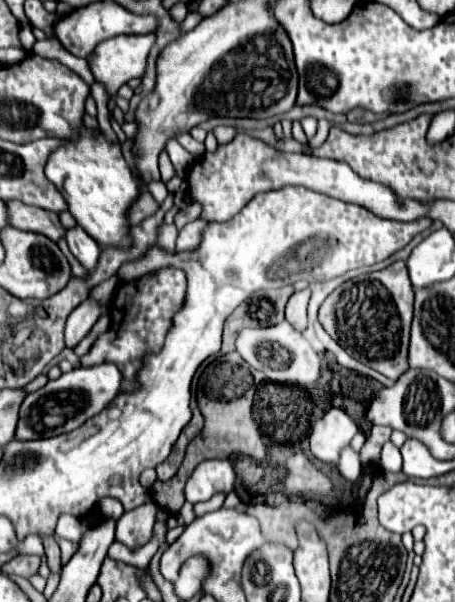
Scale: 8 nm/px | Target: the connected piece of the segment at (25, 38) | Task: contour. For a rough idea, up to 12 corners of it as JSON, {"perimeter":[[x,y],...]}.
{"perimeter":[[22,22],[20,44],[30,50],[36,38],[30,22]]}

